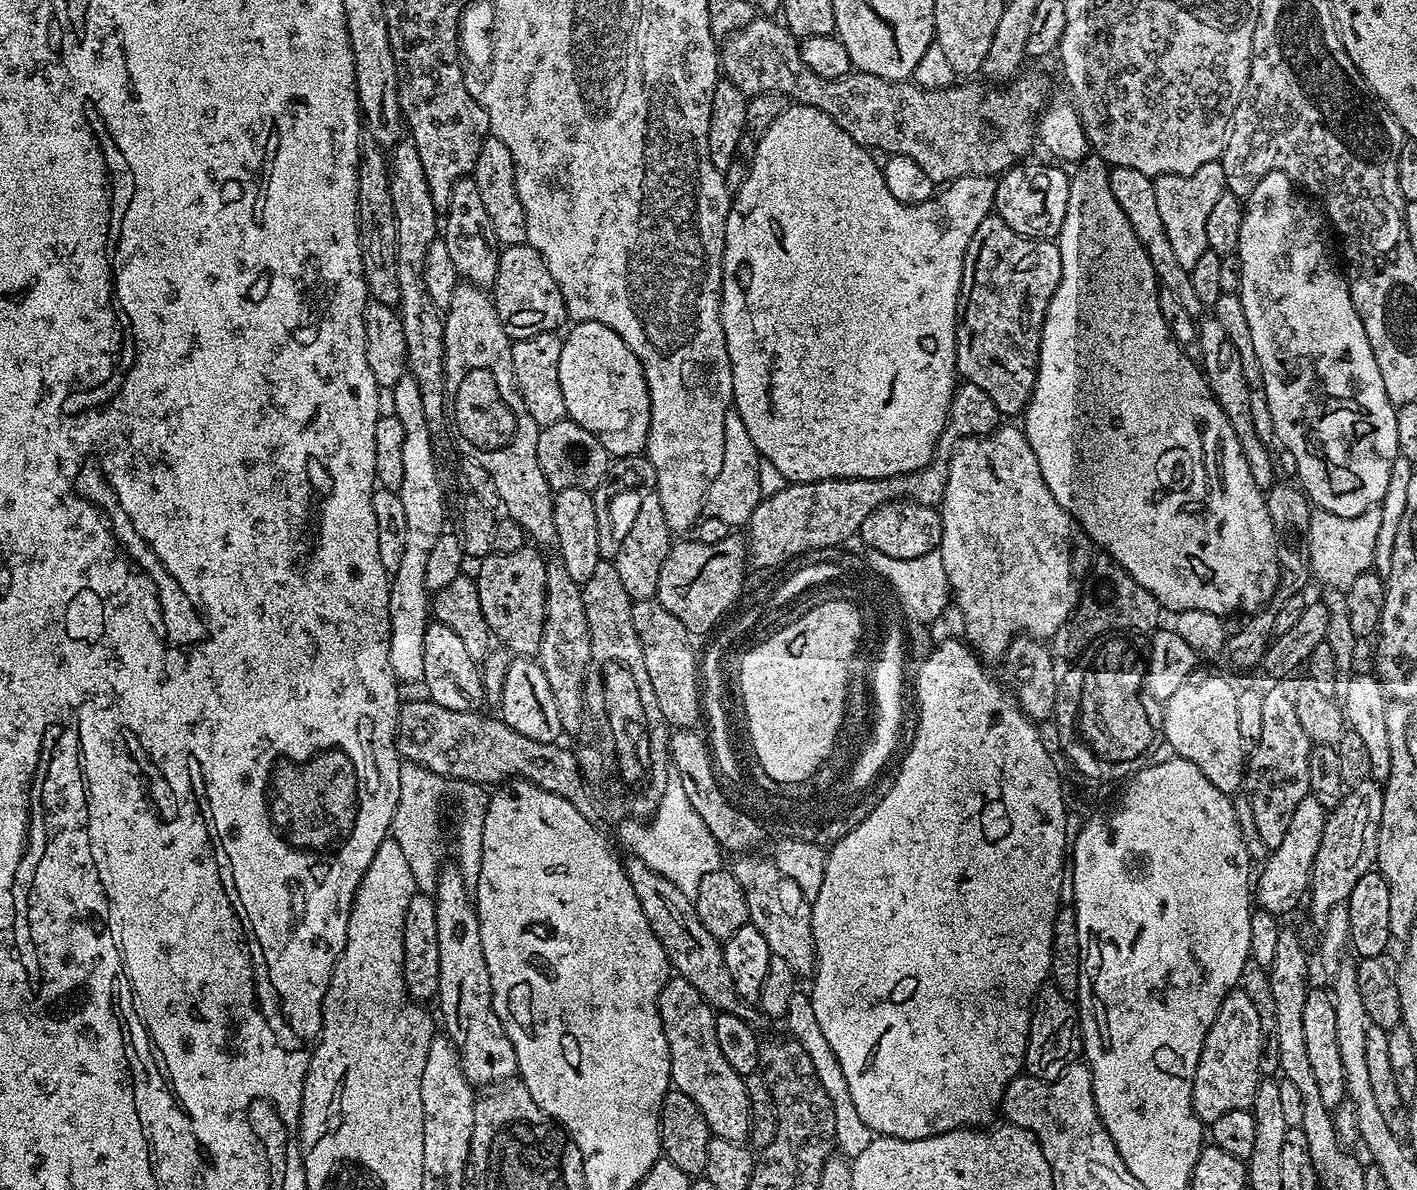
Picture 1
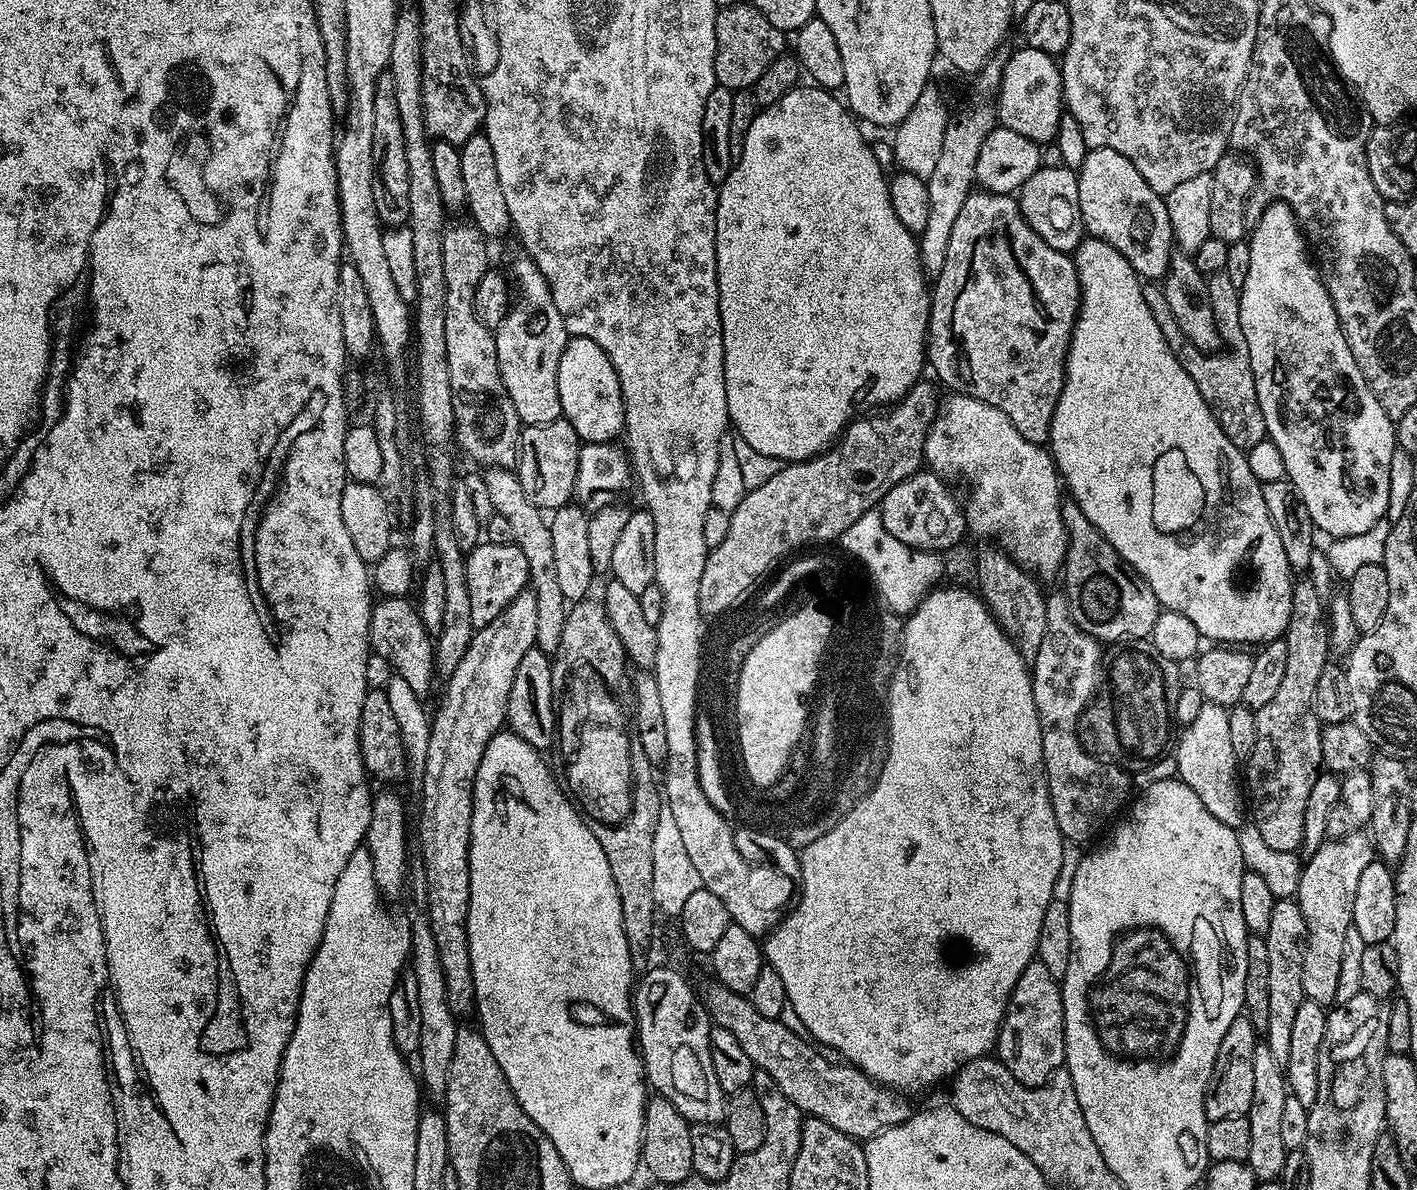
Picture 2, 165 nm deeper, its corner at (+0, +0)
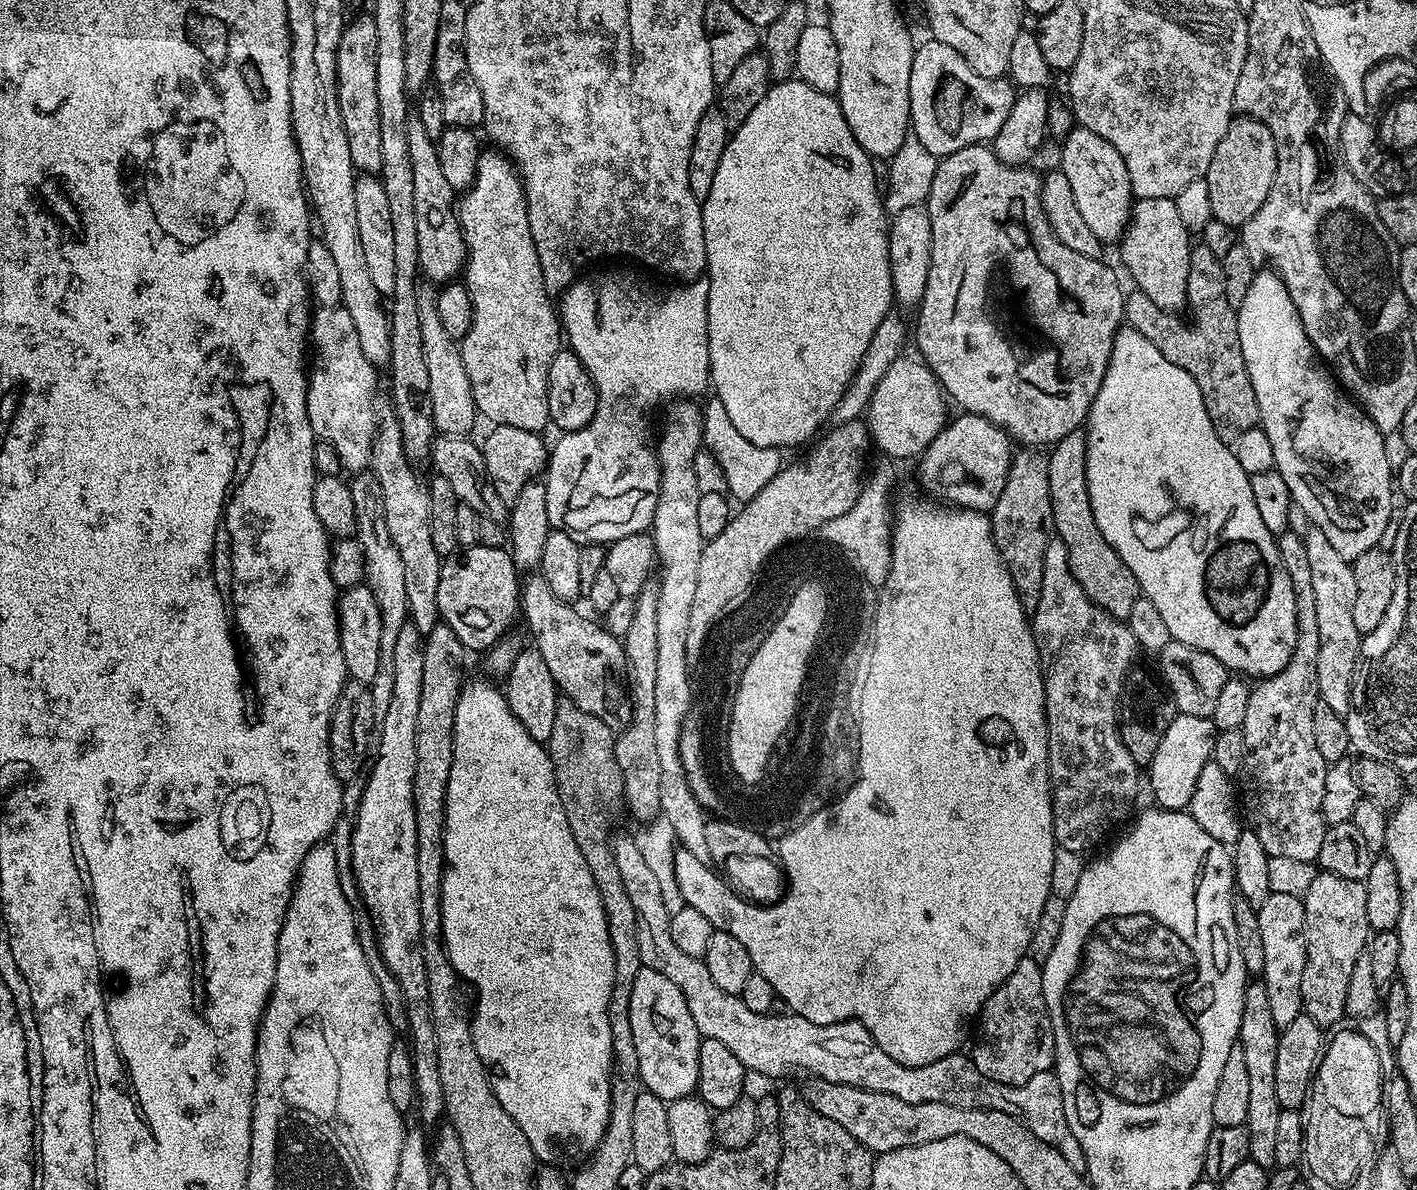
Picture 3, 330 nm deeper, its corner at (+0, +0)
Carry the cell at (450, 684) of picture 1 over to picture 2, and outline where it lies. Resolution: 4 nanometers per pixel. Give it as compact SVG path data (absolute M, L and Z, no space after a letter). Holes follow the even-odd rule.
M390 596L373 603L368 638L375 651L377 648L382 655L388 656L389 662L396 667L393 668L395 673L406 678L410 690L424 698L431 690L432 683L438 680L436 649L433 637L422 622L419 607L410 601L411 599L403 596Z

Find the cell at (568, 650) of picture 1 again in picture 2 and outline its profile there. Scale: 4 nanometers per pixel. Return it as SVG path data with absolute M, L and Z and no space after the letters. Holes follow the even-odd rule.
M490 468L483 473L486 490L490 490L490 502L494 502L497 516L510 522L510 530L514 530L514 543L526 554L528 559L528 582L530 591L538 598L538 634L536 647L543 652L555 654L558 642L562 642L562 626L568 616L569 605L564 599L556 577L554 562L554 545L550 539L548 520L541 509L530 502L530 498L520 485L520 478L512 468Z

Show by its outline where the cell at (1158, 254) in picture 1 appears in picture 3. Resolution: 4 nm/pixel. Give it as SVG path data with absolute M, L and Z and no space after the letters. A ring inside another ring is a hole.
M1079 126L1073 127L1061 144L1060 170L1066 174L1086 226L1102 244L1117 243L1130 222L1134 202L1129 171L1122 156L1101 135Z

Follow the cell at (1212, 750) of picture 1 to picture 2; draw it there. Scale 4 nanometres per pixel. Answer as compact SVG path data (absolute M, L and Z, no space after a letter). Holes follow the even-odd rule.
M1203 703L1198 716L1183 727L1180 742L1174 749L1177 777L1202 800L1206 810L1220 822L1237 829L1246 818L1246 806L1236 790L1236 774L1240 762L1231 747L1227 709L1221 704Z

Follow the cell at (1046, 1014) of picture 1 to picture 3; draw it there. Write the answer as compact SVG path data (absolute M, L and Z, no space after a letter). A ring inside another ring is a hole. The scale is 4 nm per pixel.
M1031 958L1019 960L1014 966L1014 974L1000 981L1000 985L986 998L984 1009L978 1014L980 1024L980 1041L970 1051L970 1059L974 1062L977 1073L984 1080L993 1080L996 1084L1025 1084L1034 1078L1034 1074L1042 1074L1053 1067L1056 1059L1054 1046L1054 1030L1050 1022L1050 1014L1046 1006L1046 998L1042 990L1042 974L1044 969Z

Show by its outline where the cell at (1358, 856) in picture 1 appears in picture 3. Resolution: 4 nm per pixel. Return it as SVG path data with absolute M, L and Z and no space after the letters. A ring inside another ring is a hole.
M1320 870L1302 899L1306 910L1306 970L1302 970L1303 1015L1314 1018L1314 1022L1328 1030L1345 1019L1350 978L1358 958L1368 947L1370 929L1366 918L1366 886L1362 880L1340 878L1338 874Z

